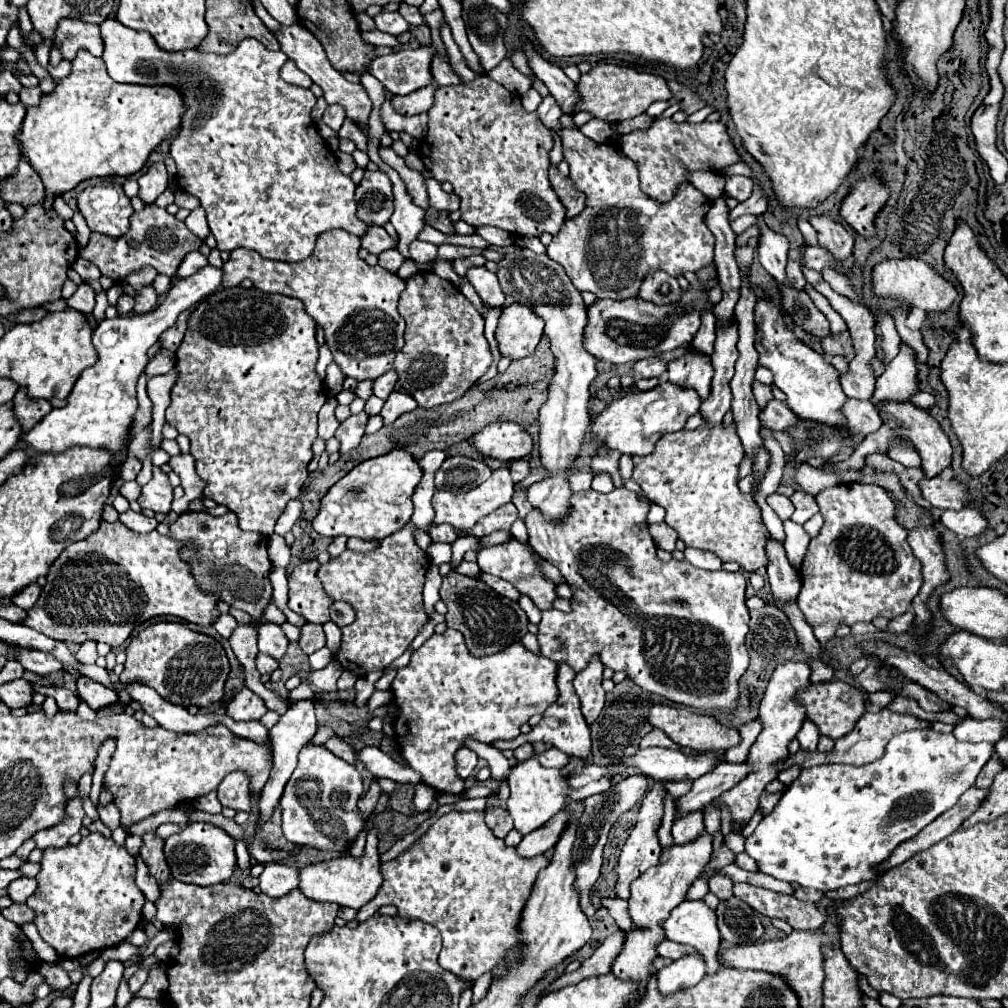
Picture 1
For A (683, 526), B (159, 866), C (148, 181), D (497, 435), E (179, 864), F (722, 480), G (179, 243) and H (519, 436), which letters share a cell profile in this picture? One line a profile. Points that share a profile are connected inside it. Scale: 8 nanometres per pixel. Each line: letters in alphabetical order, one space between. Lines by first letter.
A F
B
C
D H
E
G

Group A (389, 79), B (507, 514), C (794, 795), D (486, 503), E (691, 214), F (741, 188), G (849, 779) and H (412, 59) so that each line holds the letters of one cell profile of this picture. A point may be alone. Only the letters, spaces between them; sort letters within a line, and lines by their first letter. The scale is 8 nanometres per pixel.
A H
B
C G
D
E
F

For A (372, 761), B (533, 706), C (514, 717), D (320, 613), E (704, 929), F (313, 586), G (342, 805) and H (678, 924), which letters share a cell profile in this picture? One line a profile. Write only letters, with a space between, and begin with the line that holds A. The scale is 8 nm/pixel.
A
B C
D F
E H
G

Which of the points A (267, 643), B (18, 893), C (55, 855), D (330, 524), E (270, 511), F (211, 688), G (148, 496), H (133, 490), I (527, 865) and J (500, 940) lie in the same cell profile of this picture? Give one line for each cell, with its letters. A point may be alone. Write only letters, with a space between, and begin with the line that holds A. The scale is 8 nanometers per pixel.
A
B
C
D
E
F
G
H
I J

